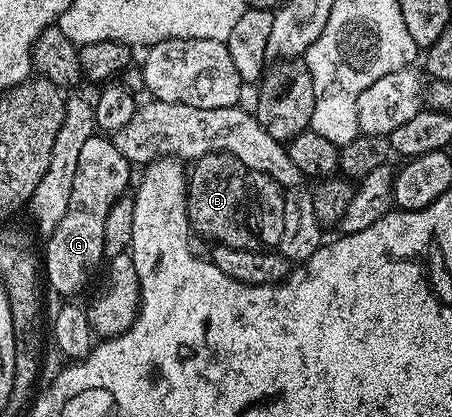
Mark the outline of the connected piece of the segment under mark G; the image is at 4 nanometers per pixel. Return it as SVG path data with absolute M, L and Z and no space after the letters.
M93 136L82 144L82 152L78 152L78 164L72 177L72 191L70 204L66 208L66 216L54 228L52 234L47 235L48 247L42 250L42 270L46 275L46 282L53 286L60 294L76 294L88 282L88 277L96 270L99 262L105 261L104 233L106 232L106 216L110 216L110 208L119 198L125 197L128 186L128 177L133 167L128 158L118 152L115 141L108 136Z

